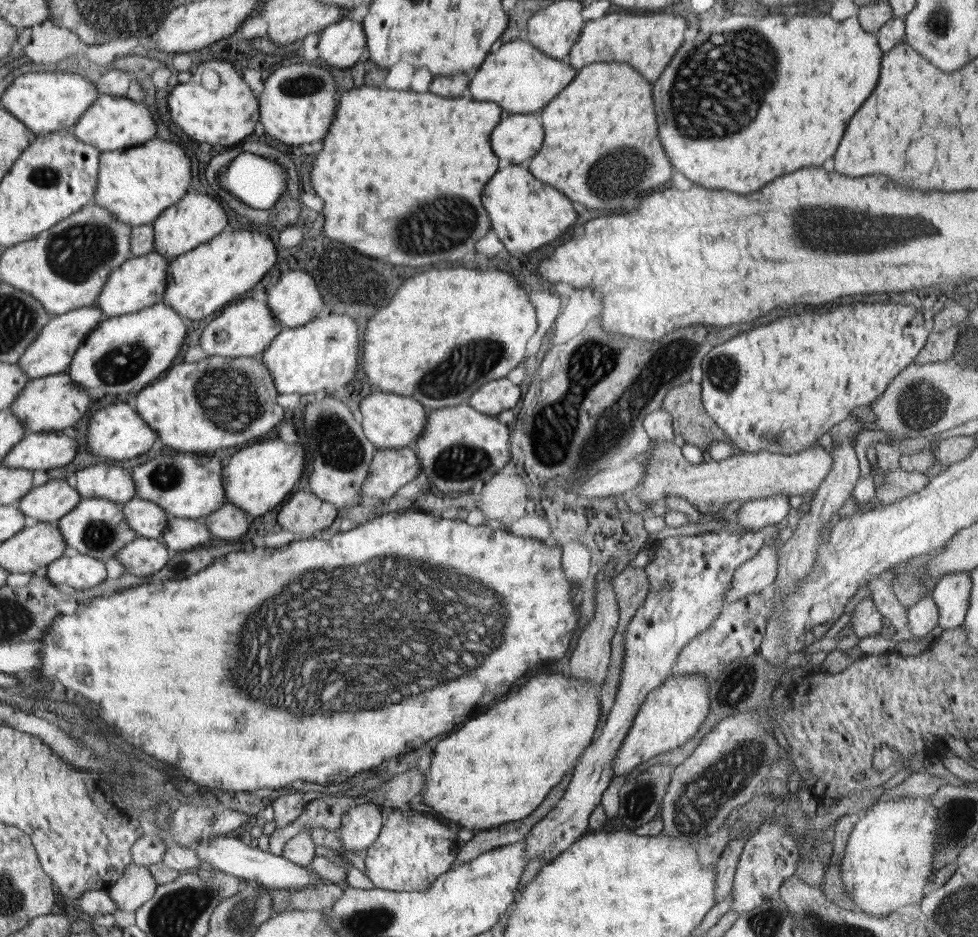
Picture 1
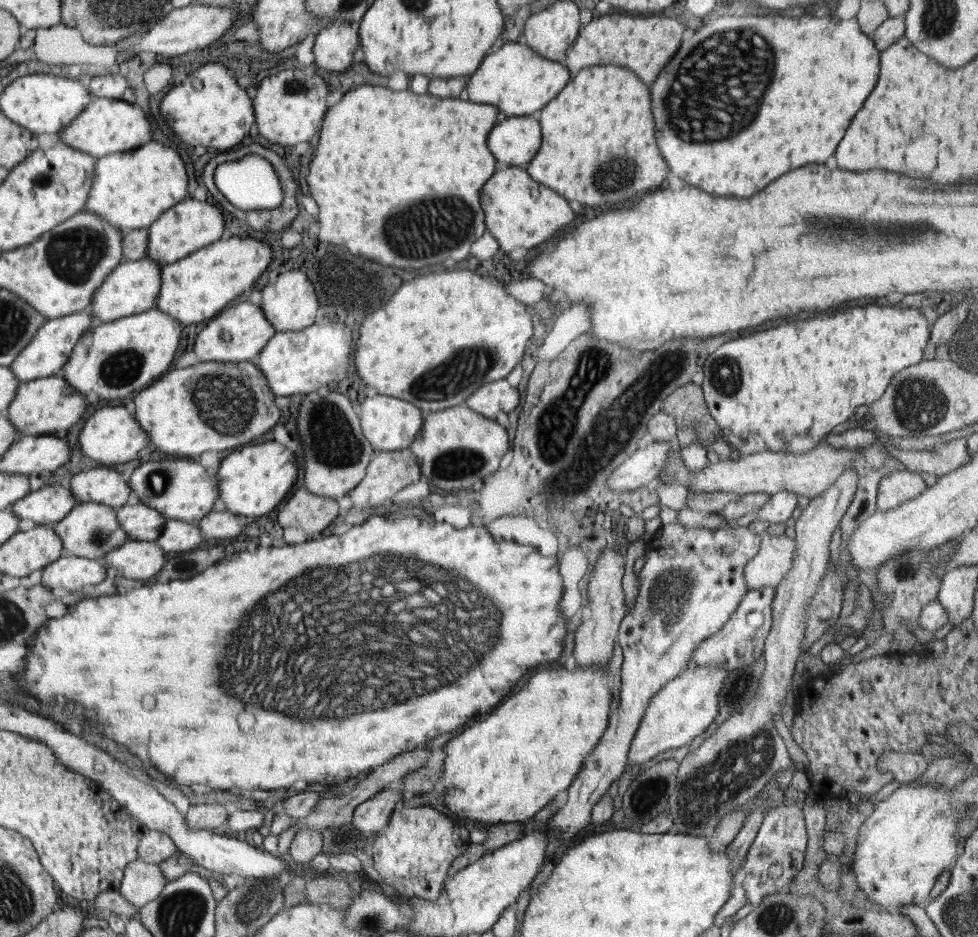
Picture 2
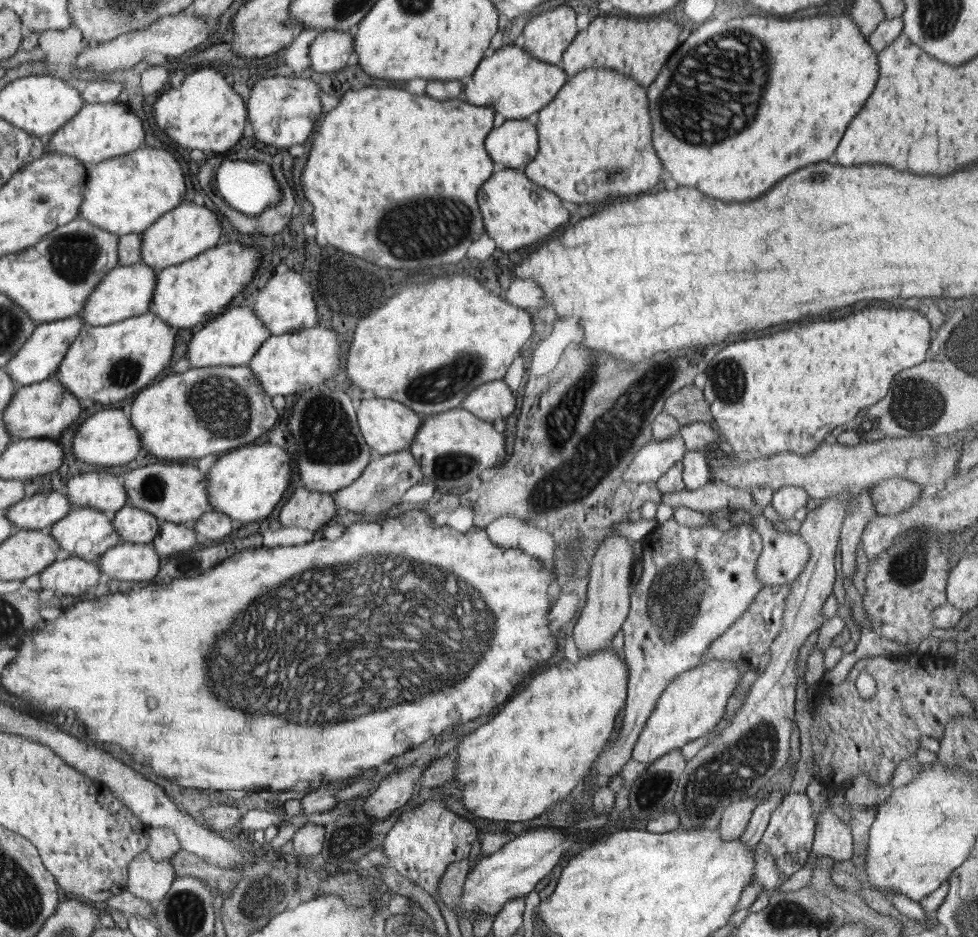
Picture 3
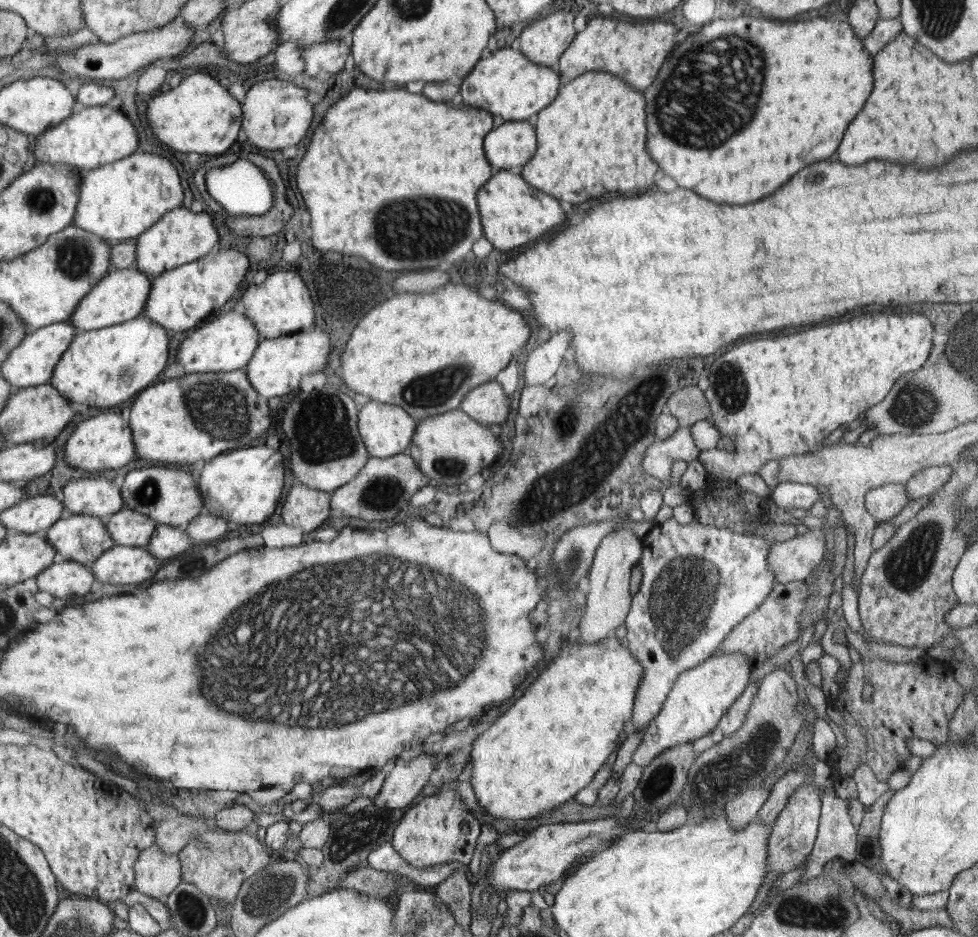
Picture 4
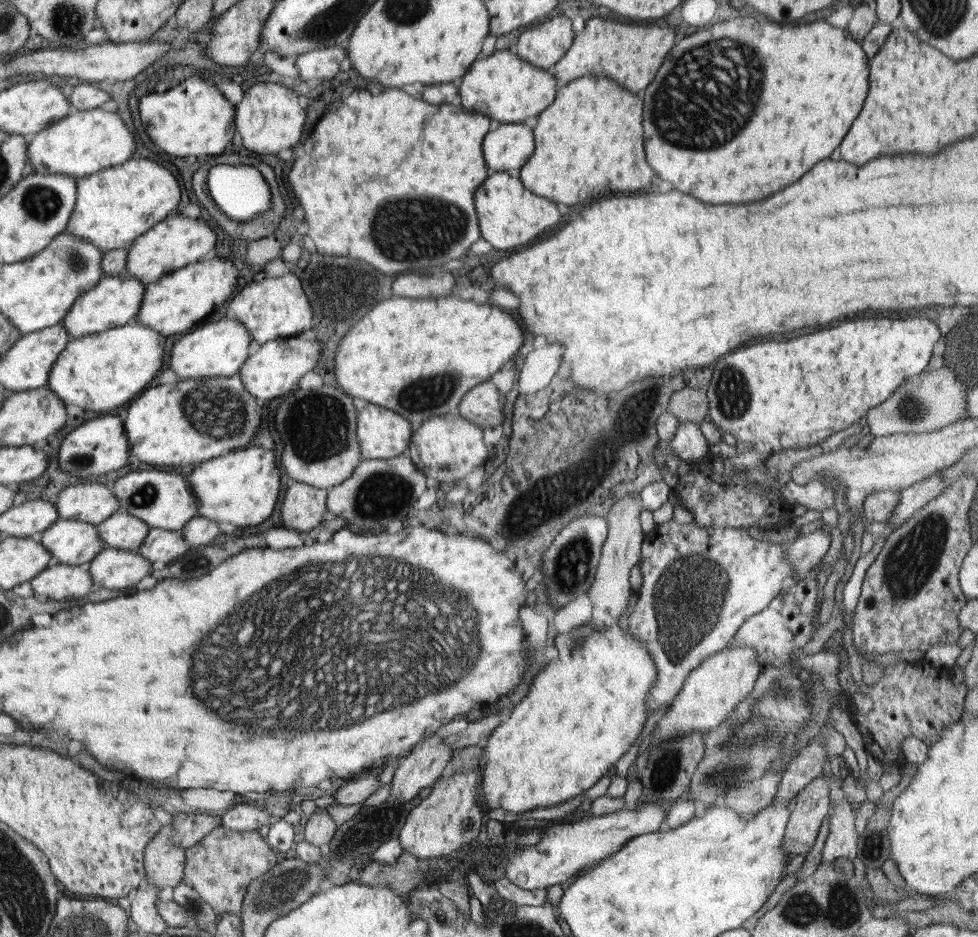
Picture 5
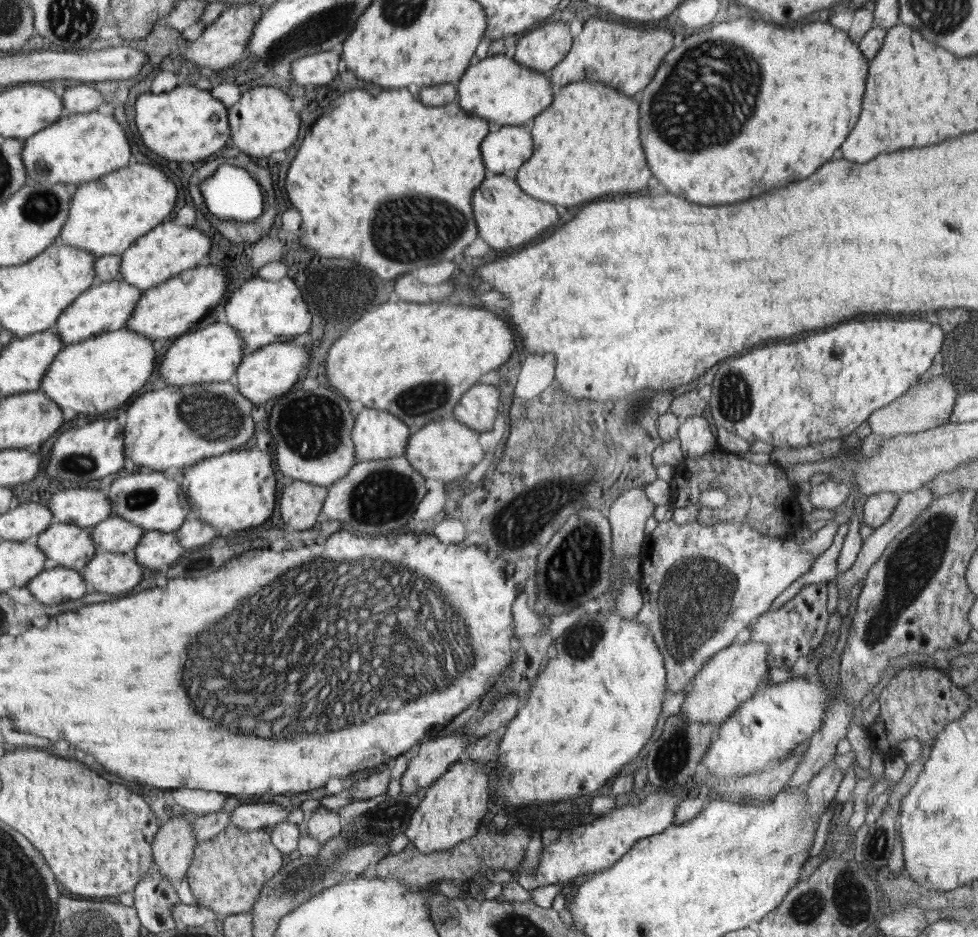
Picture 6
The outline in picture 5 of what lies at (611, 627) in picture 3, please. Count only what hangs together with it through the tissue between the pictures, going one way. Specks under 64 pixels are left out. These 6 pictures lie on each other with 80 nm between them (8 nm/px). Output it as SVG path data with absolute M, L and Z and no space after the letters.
M624 495L612 505L612 510L606 515L608 536L602 547L602 558L598 563L591 590L587 593L593 604L592 618L588 622L593 629L605 629L618 622L618 618L627 609L629 596L632 595L630 574L641 561L641 544L645 537L640 525L640 514L645 508L641 498L634 498L634 495Z

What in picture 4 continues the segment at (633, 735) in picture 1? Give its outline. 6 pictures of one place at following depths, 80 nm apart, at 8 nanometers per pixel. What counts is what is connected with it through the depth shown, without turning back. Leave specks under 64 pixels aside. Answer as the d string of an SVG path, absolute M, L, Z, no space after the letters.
M741 652L720 653L708 657L702 664L680 673L668 692L660 713L649 722L640 745L633 755L634 764L645 767L668 748L693 742L707 736L716 728L718 721L742 695L750 683L754 670L747 654Z

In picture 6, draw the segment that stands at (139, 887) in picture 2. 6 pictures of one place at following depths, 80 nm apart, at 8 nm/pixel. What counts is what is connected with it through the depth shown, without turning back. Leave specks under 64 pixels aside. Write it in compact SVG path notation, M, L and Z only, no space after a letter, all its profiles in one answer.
M187 815L172 817L153 840L156 867L170 882L177 884L193 863L197 843Z

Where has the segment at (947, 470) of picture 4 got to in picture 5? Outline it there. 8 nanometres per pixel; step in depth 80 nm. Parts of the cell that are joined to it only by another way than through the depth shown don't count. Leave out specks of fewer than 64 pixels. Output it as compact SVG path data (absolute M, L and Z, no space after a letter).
M936 473L901 490L898 506L894 509L889 522L899 527L907 520L910 520L914 516L914 513L920 510L922 506L926 506L935 496L940 495L944 489L945 482Z

